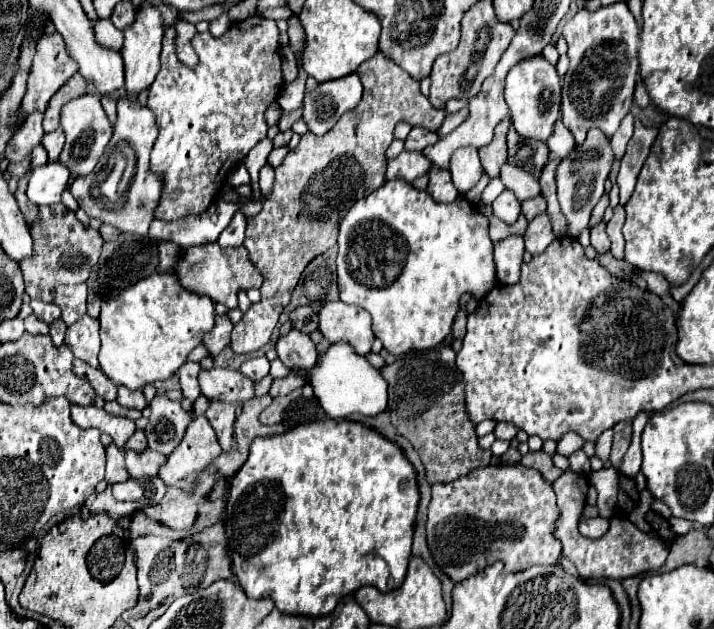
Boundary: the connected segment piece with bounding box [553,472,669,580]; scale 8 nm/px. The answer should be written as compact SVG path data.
M567 472L557 482L553 482L553 490L557 494L557 504L561 510L561 518L557 522L557 538L563 544L563 556L575 564L581 578L623 580L623 578L637 576L643 572L659 570L665 564L669 548L659 538L641 532L633 522L618 515L614 515L610 519L609 530L603 538L591 540L591 538L581 536L577 532L577 526L571 526L571 490L569 490Z

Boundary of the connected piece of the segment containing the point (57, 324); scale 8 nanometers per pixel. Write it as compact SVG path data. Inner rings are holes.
M55 320L55 322L51 324L49 336L51 336L51 340L53 340L53 344L55 344L55 346L61 346L61 344L63 344L65 330L67 330L67 326L65 326L65 322L63 322L63 320Z

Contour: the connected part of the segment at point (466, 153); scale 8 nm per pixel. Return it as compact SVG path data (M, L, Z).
M459 148L451 156L449 172L453 176L453 184L459 190L459 194L463 196L465 192L469 192L483 174L481 162L477 156L477 148Z

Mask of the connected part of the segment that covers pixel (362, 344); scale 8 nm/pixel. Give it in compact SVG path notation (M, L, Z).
M341 300L327 302L319 310L319 332L331 344L347 342L355 354L367 354L375 340L371 332L371 316L359 306L345 304Z

